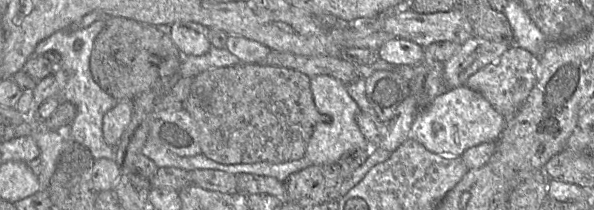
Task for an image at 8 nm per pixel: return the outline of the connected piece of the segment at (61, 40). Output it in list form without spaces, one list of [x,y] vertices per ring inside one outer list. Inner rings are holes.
[[[106,18],[95,21],[83,29],[63,29],[40,41],[33,56],[43,55],[47,51],[57,51],[61,60],[56,68],[61,69],[67,75],[67,82],[60,92],[60,101],[69,101],[77,108],[77,114],[71,124],[63,130],[64,135],[88,148],[95,158],[107,158],[116,160],[115,147],[108,145],[103,136],[103,117],[112,109],[118,100],[105,92],[94,79],[91,72],[91,54],[94,42],[100,32],[106,26]]]

